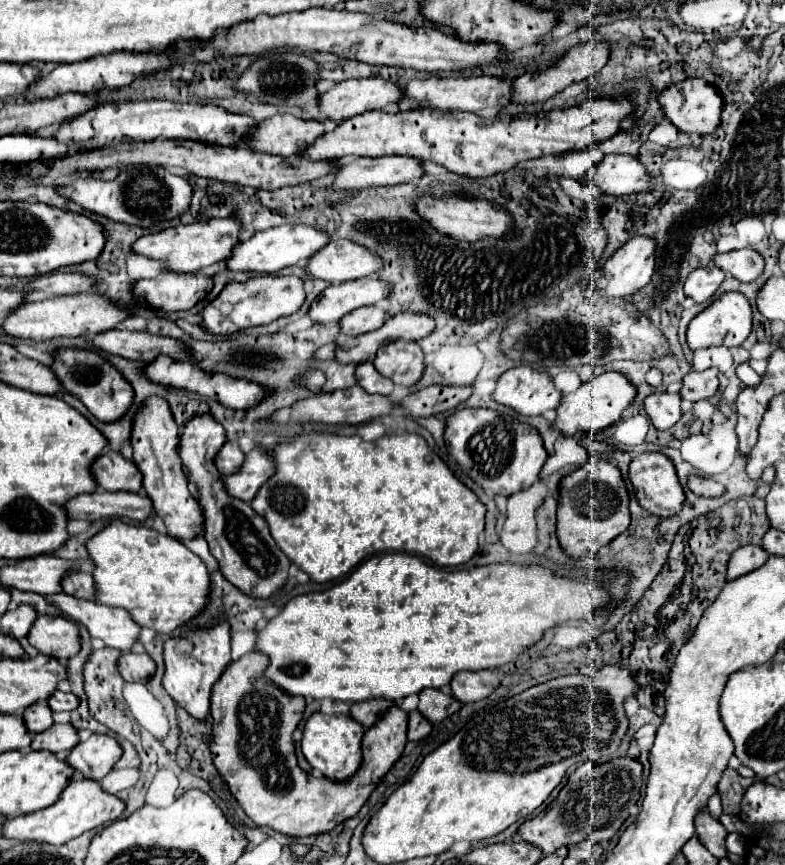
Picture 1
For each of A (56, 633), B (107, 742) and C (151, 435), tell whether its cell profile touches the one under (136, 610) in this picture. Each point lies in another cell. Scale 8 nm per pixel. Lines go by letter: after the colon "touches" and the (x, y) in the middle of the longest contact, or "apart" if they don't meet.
A: apart
B: apart
C: touches (174, 538)

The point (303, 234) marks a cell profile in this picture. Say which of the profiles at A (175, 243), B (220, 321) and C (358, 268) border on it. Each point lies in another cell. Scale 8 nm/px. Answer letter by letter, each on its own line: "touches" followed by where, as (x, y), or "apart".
A: touches (231, 252)
B: touches (267, 274)
C: touches (321, 248)

